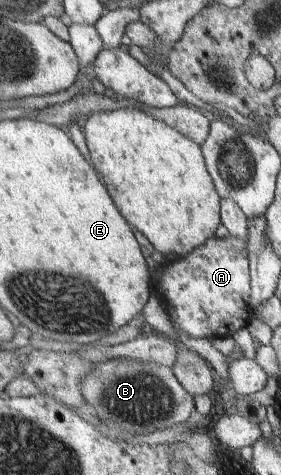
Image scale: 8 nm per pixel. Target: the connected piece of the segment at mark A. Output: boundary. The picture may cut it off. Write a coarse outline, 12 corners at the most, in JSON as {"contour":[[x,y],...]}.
{"contour":[[214,236],[156,286],[196,339],[255,317],[248,241]]}

